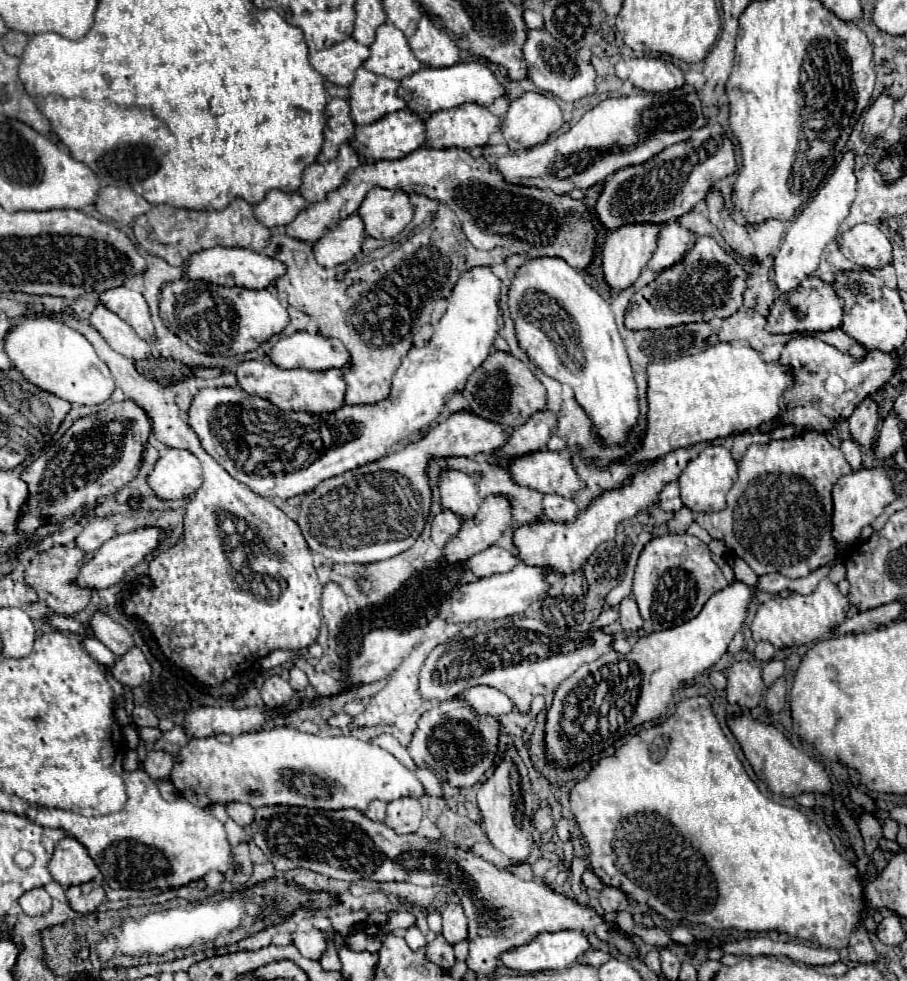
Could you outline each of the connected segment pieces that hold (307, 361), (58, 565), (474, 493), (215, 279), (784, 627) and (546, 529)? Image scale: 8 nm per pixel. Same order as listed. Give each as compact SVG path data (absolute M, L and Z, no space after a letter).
M295 332L277 340L269 358L279 368L329 370L349 366L349 352L341 340L309 332Z
M55 546L47 552L39 552L33 556L29 568L25 570L25 582L37 590L37 596L45 600L53 612L63 614L63 616L73 616L81 612L91 600L91 590L77 588L73 584L83 558L85 558L85 552L81 552L79 548L67 548L67 546Z
M445 470L439 476L439 494L441 506L453 510L461 518L471 518L481 504L475 482L461 470Z
M215 246L215 248L193 254L185 272L191 280L207 280L207 282L221 284L221 286L243 286L243 288L261 290L261 288L275 284L277 278L281 278L285 274L285 264L277 258L269 258L269 256L253 252L253 250Z
M823 578L809 596L801 596L801 594L791 594L787 598L775 596L775 598L763 602L751 622L753 640L755 642L761 642L761 640L771 642L775 648L817 642L845 620L849 606L851 606L849 600L837 590L837 586L829 578Z
M715 438L711 442L699 442L699 444L693 444L689 448L671 450L661 460L655 460L655 462L647 464L643 470L637 470L631 476L629 484L613 488L613 490L605 490L571 524L549 522L543 516L539 516L537 522L523 524L523 526L515 528L513 544L515 544L515 550L519 554L519 560L525 562L527 566L549 566L549 570L555 570L555 572L561 572L561 574L571 574L571 572L579 570L601 542L615 538L617 524L633 518L637 512L641 512L641 510L649 508L651 504L655 504L661 488L665 484L677 480L689 460L697 458L697 454L705 446L709 446L709 444L717 446L717 444L723 444L723 440L725 438Z

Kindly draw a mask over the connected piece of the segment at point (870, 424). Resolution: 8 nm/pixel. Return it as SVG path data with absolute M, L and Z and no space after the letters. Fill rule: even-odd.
M865 398L851 414L851 418L847 420L853 440L857 440L861 446L873 446L875 440L875 432L877 432L877 422L879 422L879 414L877 414L877 402L873 398Z

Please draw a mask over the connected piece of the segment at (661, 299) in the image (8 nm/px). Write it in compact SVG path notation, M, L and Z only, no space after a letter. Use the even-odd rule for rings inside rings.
M701 236L681 262L663 270L651 284L633 294L625 310L625 328L661 330L689 322L709 322L711 318L729 318L743 306L747 278L749 274L735 256L725 252L713 236Z

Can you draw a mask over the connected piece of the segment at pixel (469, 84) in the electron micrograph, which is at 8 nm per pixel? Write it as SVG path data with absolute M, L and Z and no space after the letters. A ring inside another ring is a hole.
M471 60L471 62L453 64L449 68L425 66L419 72L411 74L409 78L401 80L399 94L407 100L407 108L411 108L413 112L421 116L427 116L439 110L461 106L465 102L477 102L481 106L491 106L497 98L505 96L505 88L501 86L501 82L497 80L497 76L493 74L487 62Z

